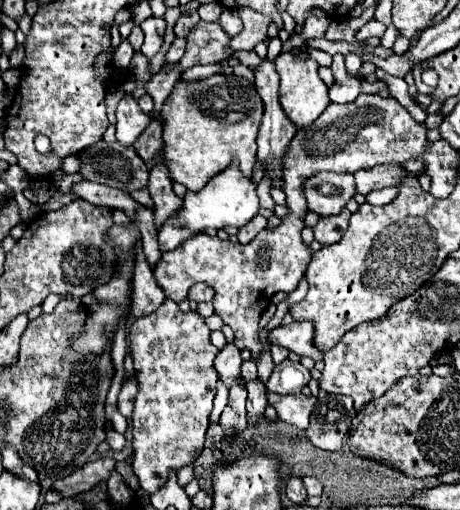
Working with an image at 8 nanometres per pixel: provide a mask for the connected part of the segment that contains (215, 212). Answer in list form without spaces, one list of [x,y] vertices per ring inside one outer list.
[[[232,162],[226,170],[218,172],[214,178],[210,178],[210,182],[200,192],[186,192],[182,202],[184,202],[182,208],[158,232],[158,246],[162,252],[178,248],[186,238],[192,238],[196,232],[200,232],[204,228],[216,228],[216,230],[226,228],[226,226],[242,228],[258,212],[256,184],[252,182],[252,178],[244,176],[238,170],[238,162]]]

